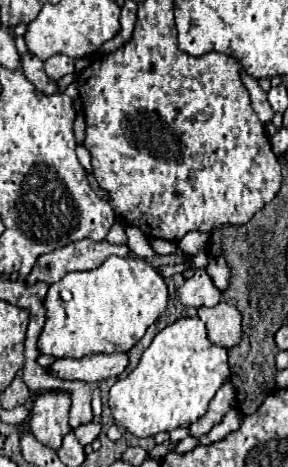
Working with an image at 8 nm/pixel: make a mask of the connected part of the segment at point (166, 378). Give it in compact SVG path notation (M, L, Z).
M186 316L156 334L138 366L130 374L118 378L110 388L108 406L118 426L134 436L146 438L158 432L170 432L178 426L190 426L202 418L210 400L228 378L228 350L206 338L206 326L198 316Z

